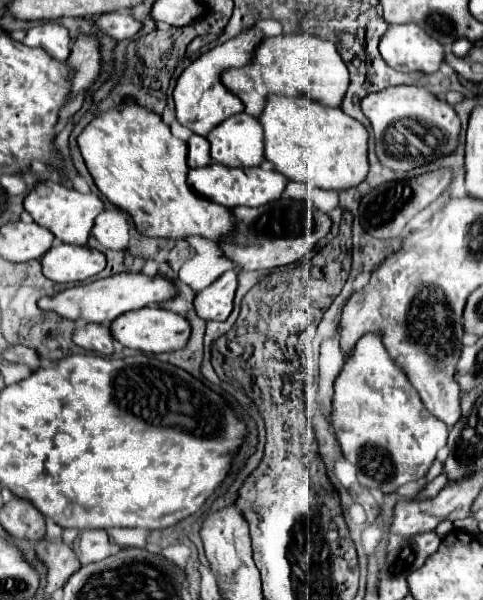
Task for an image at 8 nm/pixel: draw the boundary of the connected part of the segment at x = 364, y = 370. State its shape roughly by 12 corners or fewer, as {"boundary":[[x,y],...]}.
{"boundary":[[379,332],[333,384],[359,482],[421,480],[447,444]]}

